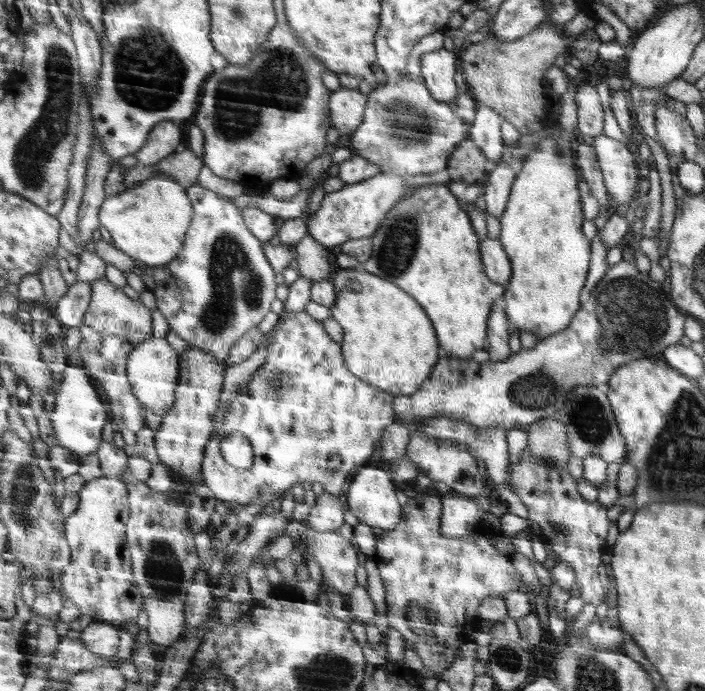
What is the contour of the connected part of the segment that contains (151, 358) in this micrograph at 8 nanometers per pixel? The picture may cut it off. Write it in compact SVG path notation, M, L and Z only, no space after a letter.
M164 333L160 338L153 337L140 344L140 347L131 354L128 374L132 385L135 386L135 393L139 395L140 401L144 403L147 410L164 416L172 408L175 404L174 390L177 389L176 384L179 384L181 368L180 354L168 344Z

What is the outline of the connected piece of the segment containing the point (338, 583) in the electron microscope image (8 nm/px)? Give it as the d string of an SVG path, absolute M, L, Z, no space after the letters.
M306 525L306 532L307 554L322 568L324 589L328 585L328 587L341 592L342 595L349 596L356 588L356 576L354 574L356 574L356 568L358 568L358 562L356 562L358 556L356 556L354 544L350 544L350 540L338 536L338 531L336 533L315 534L312 528L308 528L308 525Z

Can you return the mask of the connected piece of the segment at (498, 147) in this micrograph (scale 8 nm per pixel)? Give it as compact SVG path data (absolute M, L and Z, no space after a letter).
M479 105L476 109L475 121L471 125L469 140L482 148L491 163L502 158L502 150L505 148L501 140L501 121L502 118L497 111Z

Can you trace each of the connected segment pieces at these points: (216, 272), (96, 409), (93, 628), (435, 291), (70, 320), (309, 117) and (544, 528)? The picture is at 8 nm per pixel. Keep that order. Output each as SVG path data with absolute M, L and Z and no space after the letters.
M198 182L188 188L188 197L194 214L190 228L186 231L184 247L168 266L160 265L154 270L157 308L162 314L164 329L174 330L174 334L180 339L184 339L192 347L214 355L220 363L228 367L228 353L232 346L239 343L244 333L262 322L262 318L268 314L270 304L274 302L275 268L267 258L262 241L256 238L247 226L243 211L229 198L207 190L207 187L200 186Z
M69 365L64 382L56 391L56 406L52 411L51 424L60 444L49 447L48 459L53 471L65 479L78 474L82 468L81 456L100 450L104 440L104 429L112 422L111 410L97 382L83 366Z
M92 622L85 629L81 629L81 631L82 639L92 652L106 657L118 654L120 642L122 642L119 627L106 622Z
M446 184L412 186L407 198L384 218L384 226L370 237L373 251L360 267L404 286L412 298L420 298L420 306L436 322L435 332L446 356L470 360L472 352L483 350L487 343L487 322L494 305L506 307L505 285L488 278L479 235L449 189Z
M77 281L70 287L66 296L52 306L55 315L68 327L81 327L92 303L92 293L93 282Z
M282 25L275 26L271 30L271 34L268 40L262 44L261 47L262 57L257 57L248 66L234 66L222 63L222 70L218 70L216 74L212 74L207 78L207 85L205 94L203 97L203 105L200 106L200 114L196 114L196 122L193 124L198 125L204 133L204 154L202 156L202 162L206 167L210 168L212 173L228 180L234 180L236 182L244 182L248 187L253 187L258 182L272 182L276 179L290 179L296 180L294 174L302 173L306 164L314 158L318 158L324 153L327 142L328 128L330 128L330 115L331 110L329 108L331 92L324 88L324 84L320 82L318 76L314 76L310 72L310 66L308 62L314 62L314 60L298 60L298 58L292 58L292 56L310 56L308 52L304 52L300 48L300 44L294 40L294 36L290 34L290 30L284 30Z
M528 448L520 454L520 462L510 462L510 487L520 497L522 504L528 509L528 521L537 531L545 545L554 552L557 563L564 562L571 567L575 575L575 585L580 590L580 599L584 605L598 607L602 604L604 586L598 574L602 546L606 544L610 522L606 507L599 501L588 502L578 492L576 481L566 468L556 470L548 464L536 460Z

